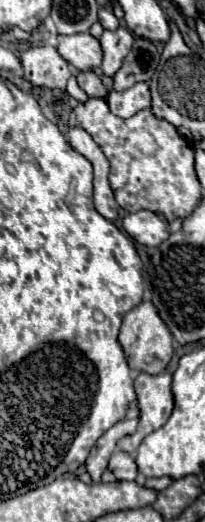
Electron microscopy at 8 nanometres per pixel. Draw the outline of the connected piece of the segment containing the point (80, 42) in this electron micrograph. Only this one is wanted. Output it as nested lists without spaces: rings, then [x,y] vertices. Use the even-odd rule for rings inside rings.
[[[92,34],[58,36],[58,54],[76,70],[94,70],[102,62],[100,42]]]

